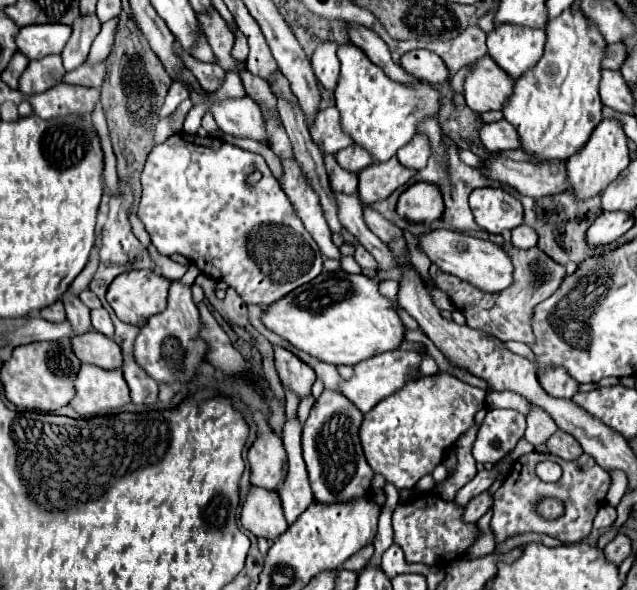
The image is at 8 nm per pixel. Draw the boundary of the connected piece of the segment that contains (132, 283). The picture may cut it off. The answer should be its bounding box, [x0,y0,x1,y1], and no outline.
[106,270,172,326]

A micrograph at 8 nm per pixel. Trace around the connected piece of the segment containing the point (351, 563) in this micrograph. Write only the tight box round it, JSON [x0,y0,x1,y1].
[342,546,374,572]

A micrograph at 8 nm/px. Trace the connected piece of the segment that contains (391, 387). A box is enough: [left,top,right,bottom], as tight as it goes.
[338,350,420,412]

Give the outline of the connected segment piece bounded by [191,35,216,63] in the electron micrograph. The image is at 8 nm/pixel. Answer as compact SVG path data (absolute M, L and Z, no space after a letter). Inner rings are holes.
M204 35L200 36L198 39L198 44L192 48L191 55L199 61L215 63L216 58L210 48L210 45L208 44L207 39L205 38L206 37Z

